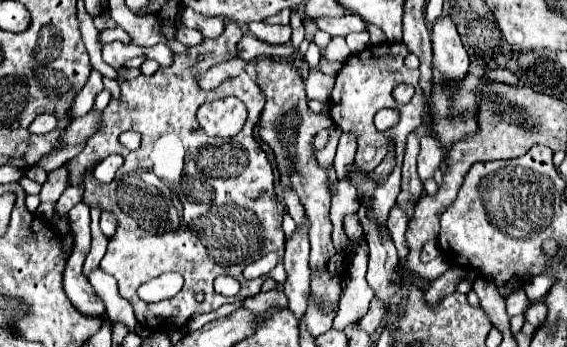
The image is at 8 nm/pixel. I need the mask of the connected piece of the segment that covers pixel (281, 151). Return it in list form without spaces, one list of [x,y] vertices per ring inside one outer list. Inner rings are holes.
[[[258,59],[256,71],[258,71],[258,85],[262,93],[266,95],[266,105],[260,115],[260,137],[276,153],[276,163],[282,175],[282,185],[290,185],[298,193],[300,203],[306,207],[306,215],[310,217],[310,223],[312,223],[310,225],[310,299],[318,299],[318,303],[322,303],[322,311],[336,311],[340,297],[346,289],[346,279],[334,277],[326,269],[328,259],[336,253],[330,239],[332,223],[328,219],[328,209],[330,209],[330,193],[326,187],[328,175],[316,163],[310,151],[312,137],[320,129],[330,127],[332,121],[308,109],[308,103],[306,103],[308,99],[306,99],[302,77],[290,63]]]

